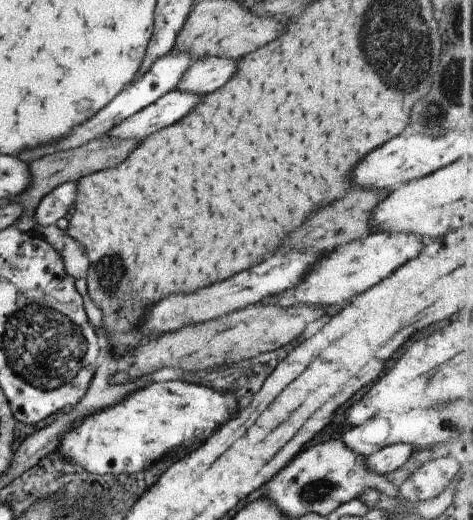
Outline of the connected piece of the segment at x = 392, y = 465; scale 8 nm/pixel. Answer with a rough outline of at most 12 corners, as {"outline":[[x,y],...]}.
{"outline":[[390,444],[365,457],[365,465],[386,475],[407,462],[416,447]]}

